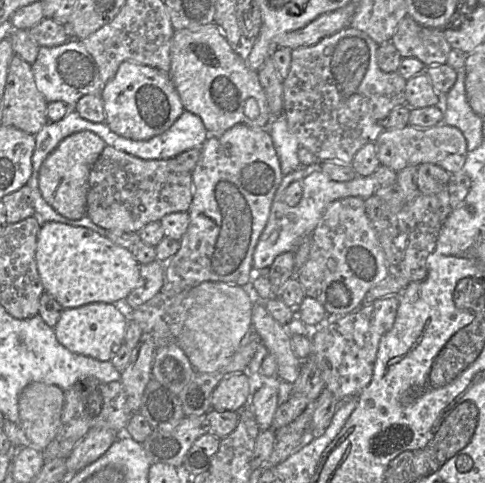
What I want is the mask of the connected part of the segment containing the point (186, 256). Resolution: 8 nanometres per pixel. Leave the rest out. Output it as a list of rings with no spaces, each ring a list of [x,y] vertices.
[[[236,124],[221,135],[209,135],[192,171],[193,200],[187,211],[190,218],[188,229],[179,240],[178,252],[164,265],[174,292],[189,291],[206,281],[232,283],[241,287],[251,285],[254,250],[269,219],[282,179],[280,160],[267,128]]]

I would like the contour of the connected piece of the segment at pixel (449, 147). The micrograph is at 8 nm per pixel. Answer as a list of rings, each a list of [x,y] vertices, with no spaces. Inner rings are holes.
[[[438,124],[430,128],[416,128],[406,125],[403,128],[385,129],[375,141],[378,159],[395,172],[408,166],[417,167],[431,163],[445,169],[449,174],[462,170],[467,158],[467,142],[462,132],[447,124]]]

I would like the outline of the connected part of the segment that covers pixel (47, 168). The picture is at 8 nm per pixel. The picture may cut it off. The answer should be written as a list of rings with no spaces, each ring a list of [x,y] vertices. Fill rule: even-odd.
[[[79,131],[64,138],[42,163],[38,183],[44,200],[60,215],[79,220],[87,214],[89,176],[106,143],[91,131]]]

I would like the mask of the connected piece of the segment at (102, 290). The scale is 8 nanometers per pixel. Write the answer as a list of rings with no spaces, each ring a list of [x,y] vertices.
[[[42,222],[36,248],[37,271],[45,292],[64,308],[93,302],[115,303],[136,288],[140,263],[131,251],[99,233],[59,222]]]

